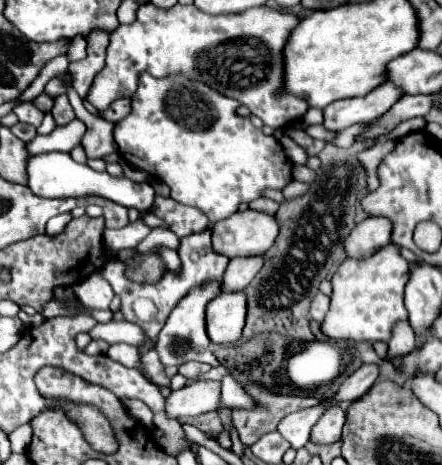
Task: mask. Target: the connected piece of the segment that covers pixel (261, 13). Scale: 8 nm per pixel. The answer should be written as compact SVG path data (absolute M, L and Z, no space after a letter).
M146 2L140 6L138 18L134 24L128 24L128 26L122 24L110 34L110 44L106 48L106 66L96 76L92 84L92 92L88 94L88 102L96 110L106 110L114 100L130 98L138 88L138 72L144 72L144 70L148 70L156 78L182 72L190 80L200 80L208 84L210 88L216 88L224 96L238 100L240 104L248 106L252 114L258 116L266 126L270 126L272 130L280 130L300 120L310 108L306 100L284 92L284 54L282 50L300 20L302 18L292 12L272 10L268 6L250 8L238 14L212 16L212 14L200 12L196 6L176 4L164 10L164 8L154 6L152 2Z

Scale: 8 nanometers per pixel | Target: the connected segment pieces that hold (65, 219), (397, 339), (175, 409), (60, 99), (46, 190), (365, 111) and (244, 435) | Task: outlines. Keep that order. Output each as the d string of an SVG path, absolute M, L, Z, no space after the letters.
M68 212L68 214L60 214L60 216L52 218L52 220L46 224L46 234L48 234L48 236L58 234L60 230L64 230L64 226L66 226L70 220L72 220L72 214L70 214L70 212Z
M400 320L394 324L392 328L392 338L386 342L388 344L388 354L386 358L396 358L396 356L406 356L408 350L406 350L406 332L412 332L408 320Z
M196 380L180 390L170 392L166 398L166 414L170 418L200 416L204 412L220 412L220 382L216 380Z
M66 94L60 95L54 99L54 106L51 109L51 114L56 120L70 120L76 118L75 112L69 102Z
M48 152L40 156L32 156L28 160L28 186L36 196L44 198L66 198L66 196L104 196L120 206L126 208L136 208L140 212L148 210L154 202L154 188L146 182L136 184L128 178L114 178L108 172L94 172L86 164L78 164L72 160L70 154L66 152Z
M384 82L380 88L368 92L368 96L336 100L324 108L324 128L336 132L358 122L372 122L388 112L402 96L404 92L396 84Z
M252 382L244 390L252 396L254 408L232 408L232 424L236 426L244 446L252 446L260 436L276 430L278 422L296 412L317 405L321 400L314 396L298 394L274 394L266 386Z

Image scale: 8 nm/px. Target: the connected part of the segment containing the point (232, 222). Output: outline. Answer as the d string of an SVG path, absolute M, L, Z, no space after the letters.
M244 210L212 226L212 246L224 256L262 256L276 240L280 226L276 216Z

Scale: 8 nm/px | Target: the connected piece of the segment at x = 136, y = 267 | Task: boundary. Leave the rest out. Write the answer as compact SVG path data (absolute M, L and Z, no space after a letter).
M152 248L146 254L134 250L134 256L124 260L124 264L126 264L128 280L136 284L156 284L166 272L166 264L156 248Z

